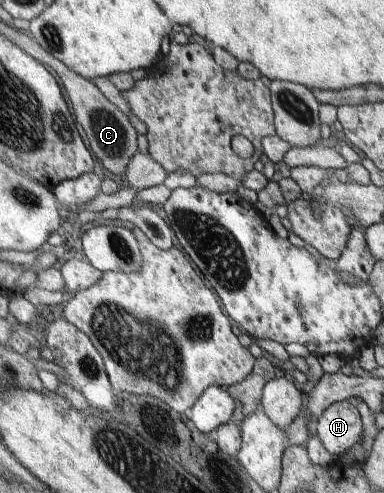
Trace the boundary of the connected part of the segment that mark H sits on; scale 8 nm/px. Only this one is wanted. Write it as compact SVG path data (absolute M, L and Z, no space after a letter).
M347 399L336 401L314 421L313 434L329 454L339 456L353 447L362 434L359 412Z

